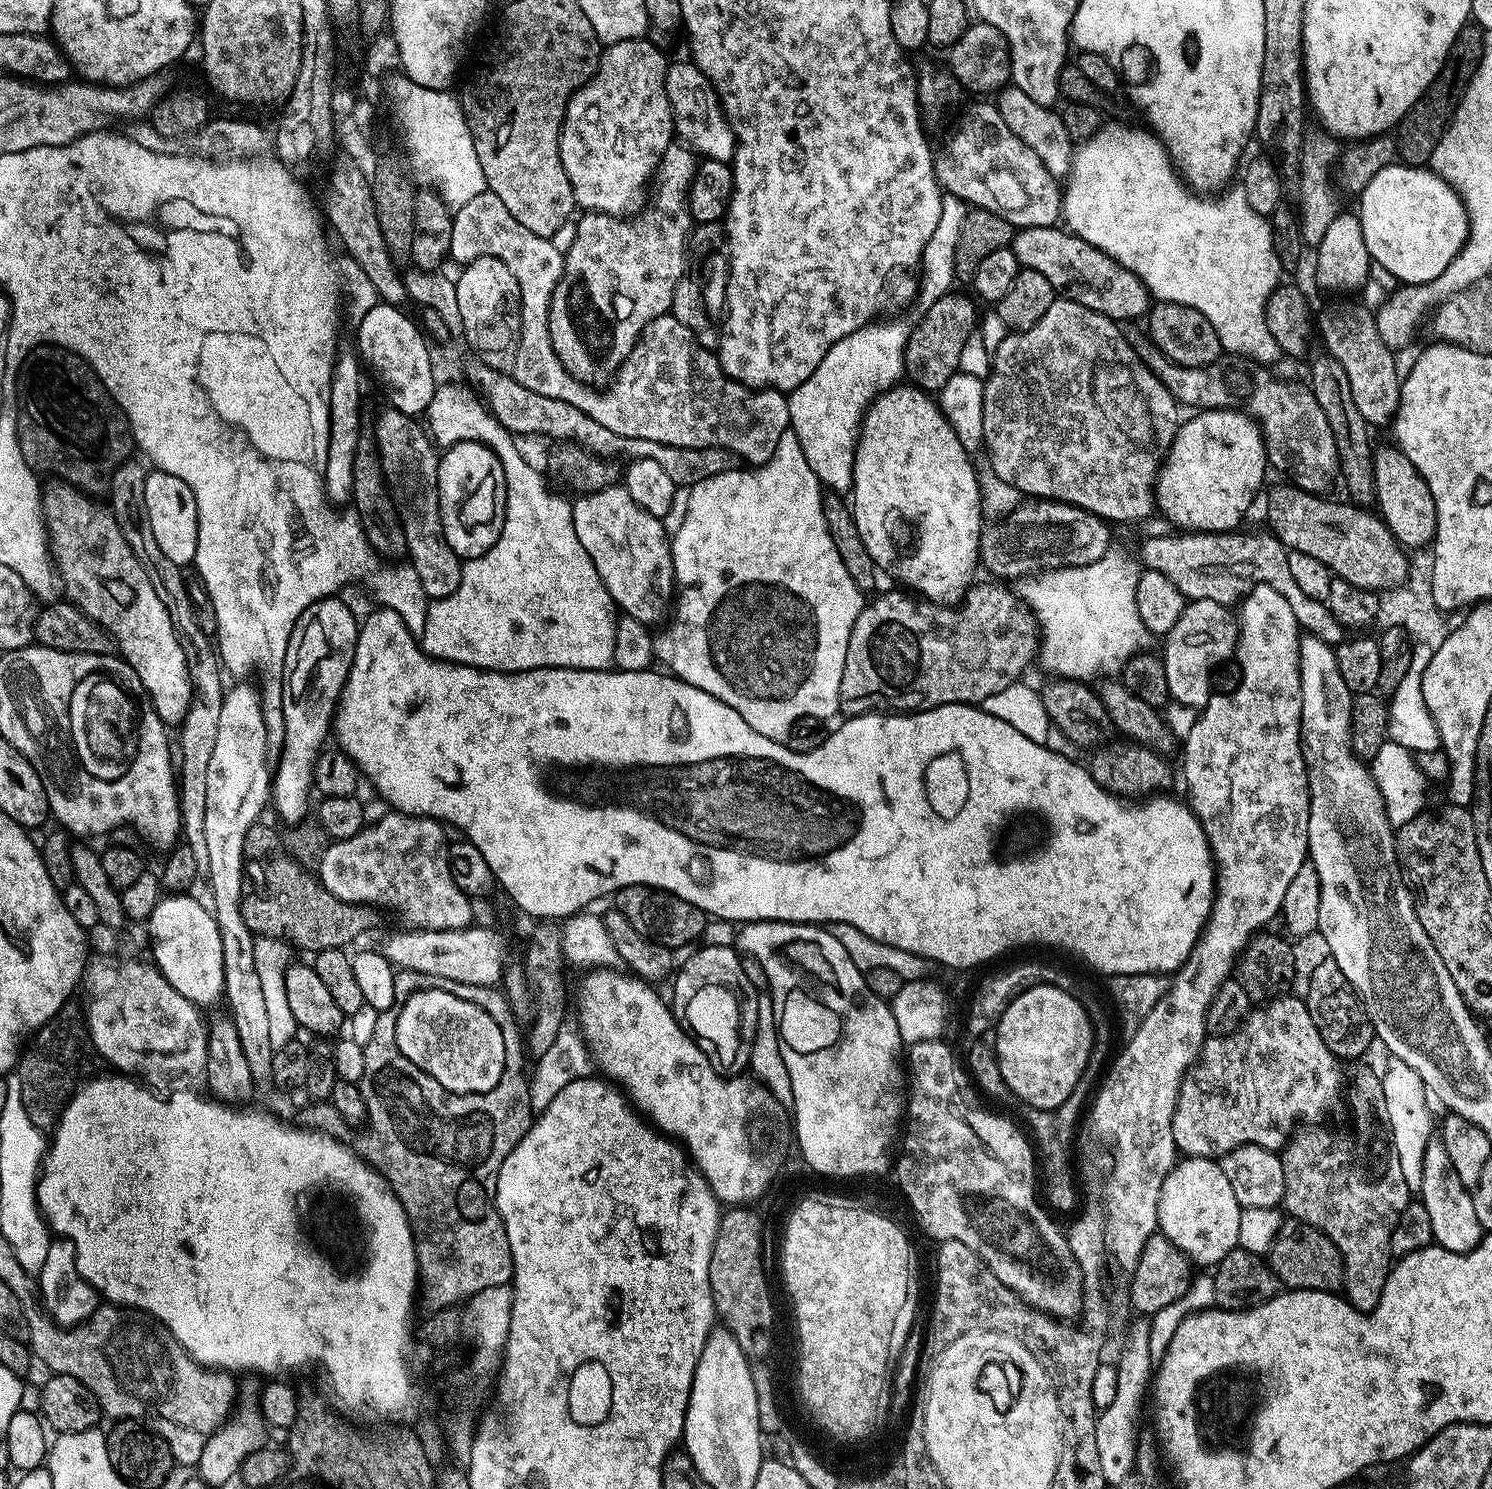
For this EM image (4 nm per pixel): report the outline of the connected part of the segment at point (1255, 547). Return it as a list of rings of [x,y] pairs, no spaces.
[[[1233,530],[1230,532],[1185,531],[1183,534],[1176,535],[1180,536],[1150,537],[1144,544],[1144,560],[1142,559],[1142,564],[1145,569],[1166,574],[1166,578],[1170,578],[1170,582],[1174,582],[1174,586],[1178,586],[1178,590],[1188,600],[1210,598],[1210,602],[1232,606],[1241,598],[1247,596],[1257,584],[1265,584],[1274,590],[1278,590],[1278,594],[1282,594],[1282,598],[1286,598],[1290,602],[1290,610],[1294,610],[1296,620],[1300,623],[1301,629],[1311,635],[1322,638],[1327,644],[1333,646],[1345,639],[1346,629],[1335,620],[1334,614],[1328,609],[1327,603],[1310,598],[1310,594],[1306,594],[1300,589],[1298,582],[1294,582],[1294,577],[1290,575],[1289,551],[1277,536],[1271,534],[1247,536],[1244,530]]]

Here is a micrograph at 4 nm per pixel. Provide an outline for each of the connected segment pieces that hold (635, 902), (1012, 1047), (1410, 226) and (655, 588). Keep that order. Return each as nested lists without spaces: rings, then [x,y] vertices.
[[[635,884],[619,888],[614,894],[614,900],[615,911],[620,912],[622,918],[626,918],[626,922],[630,922],[634,930],[638,930],[638,934],[673,950],[684,948],[687,944],[695,945],[695,940],[703,934],[704,927],[710,923],[706,913],[698,906],[694,906],[694,902],[686,902],[686,898],[678,898],[678,894],[670,894],[654,886]]]
[[[1033,984],[1031,988],[1027,988],[1022,994],[1018,994],[1018,998],[1014,998],[1014,1002],[1010,1002],[1010,1006],[1006,1006],[1006,1010],[1000,1016],[1000,1020],[994,1026],[996,1033],[996,1058],[1000,1064],[1001,1076],[1005,1079],[1006,1086],[1009,1087],[1011,1095],[1017,1100],[1020,1099],[1021,1105],[1028,1105],[1032,1108],[1040,1108],[1042,1111],[1050,1111],[1053,1108],[1062,1106],[1062,1102],[1066,1102],[1066,1098],[1070,1098],[1070,1094],[1078,1086],[1078,1082],[1082,1078],[1082,1074],[1086,1070],[1086,1062],[1092,1053],[1092,1023],[1088,1017],[1088,1012],[1083,1004],[1076,999],[1073,993],[1062,990],[1054,984]]]
[[[1403,162],[1387,164],[1378,170],[1378,174],[1374,174],[1374,178],[1370,178],[1370,182],[1366,182],[1358,194],[1358,200],[1358,217],[1371,263],[1400,280],[1396,282],[1401,285],[1428,284],[1438,278],[1438,274],[1454,262],[1468,237],[1468,215],[1464,201],[1431,167]]]
[[[609,486],[597,492],[577,495],[572,500],[572,517],[578,542],[582,542],[582,550],[590,554],[590,562],[594,562],[594,570],[598,570],[613,604],[623,615],[638,618],[649,626],[655,625],[655,620],[664,612],[664,596],[671,597],[674,592],[672,542],[670,532],[664,529],[665,521],[642,510],[623,486]]]

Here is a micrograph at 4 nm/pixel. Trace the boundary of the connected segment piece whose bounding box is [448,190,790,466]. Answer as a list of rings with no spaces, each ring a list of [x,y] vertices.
[[[486,190],[478,194],[478,198],[470,198],[466,206],[455,209],[448,255],[453,261],[456,259],[459,262],[477,260],[479,256],[493,256],[510,266],[510,274],[514,274],[520,291],[520,331],[510,375],[526,386],[526,390],[534,390],[534,394],[546,394],[546,398],[558,398],[558,402],[570,402],[570,406],[578,406],[582,414],[590,414],[594,422],[602,422],[602,426],[606,426],[606,430],[614,430],[614,434],[622,434],[626,438],[646,438],[666,446],[725,448],[739,456],[748,466],[767,464],[774,450],[778,450],[782,434],[789,431],[790,410],[785,393],[775,388],[748,388],[731,380],[722,370],[719,355],[702,347],[695,334],[686,330],[686,326],[682,326],[682,322],[670,314],[654,318],[654,322],[646,325],[634,350],[630,350],[626,362],[616,371],[607,390],[586,390],[584,383],[576,380],[566,370],[566,366],[558,362],[558,354],[554,354],[554,346],[550,342],[548,311],[554,290],[564,273],[564,253],[552,245],[549,237],[530,234],[530,230],[526,230],[526,226],[522,226],[522,222],[518,222],[510,210],[506,210],[498,194]]]

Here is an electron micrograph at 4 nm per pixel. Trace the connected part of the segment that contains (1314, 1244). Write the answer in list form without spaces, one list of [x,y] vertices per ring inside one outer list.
[[[1285,1219],[1272,1243],[1272,1249],[1266,1253],[1266,1263],[1272,1269],[1285,1289],[1305,1288],[1319,1292],[1336,1292],[1343,1285],[1344,1256],[1330,1242],[1320,1228],[1301,1224],[1299,1220]]]

